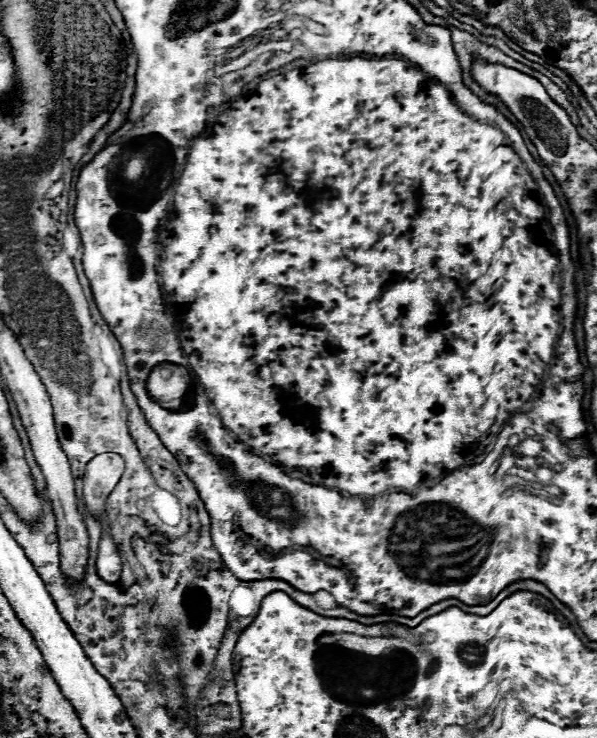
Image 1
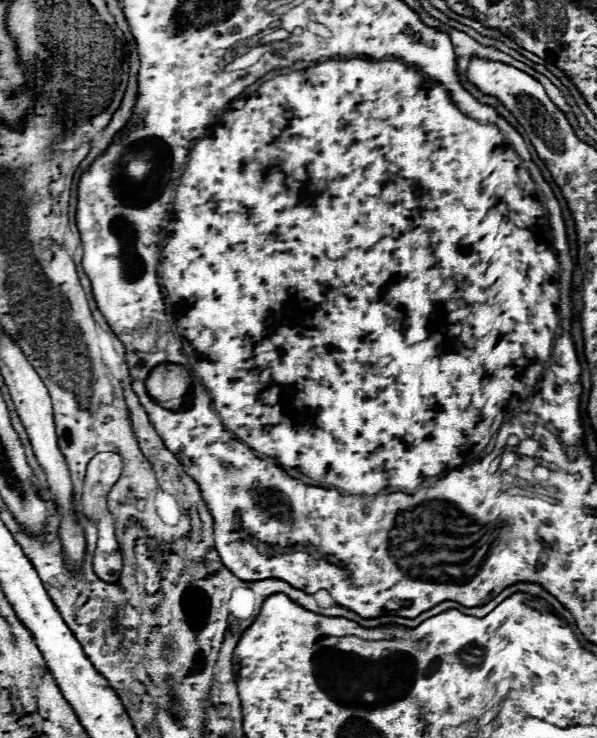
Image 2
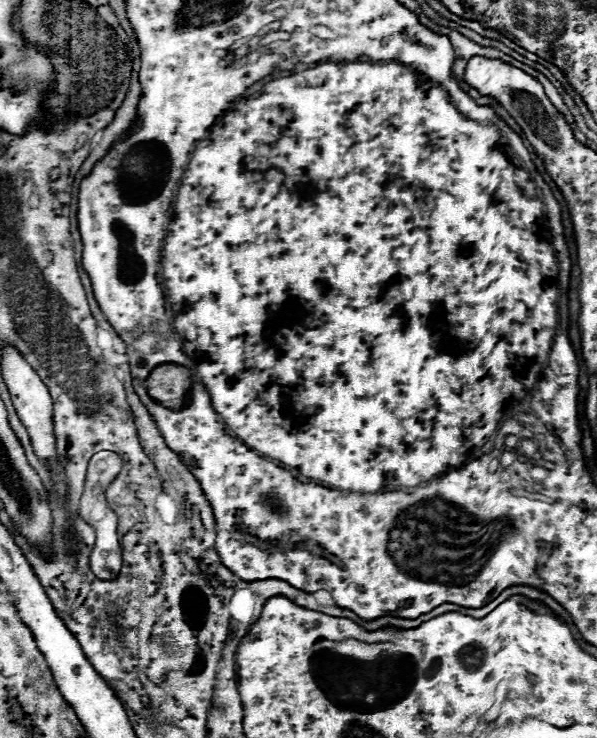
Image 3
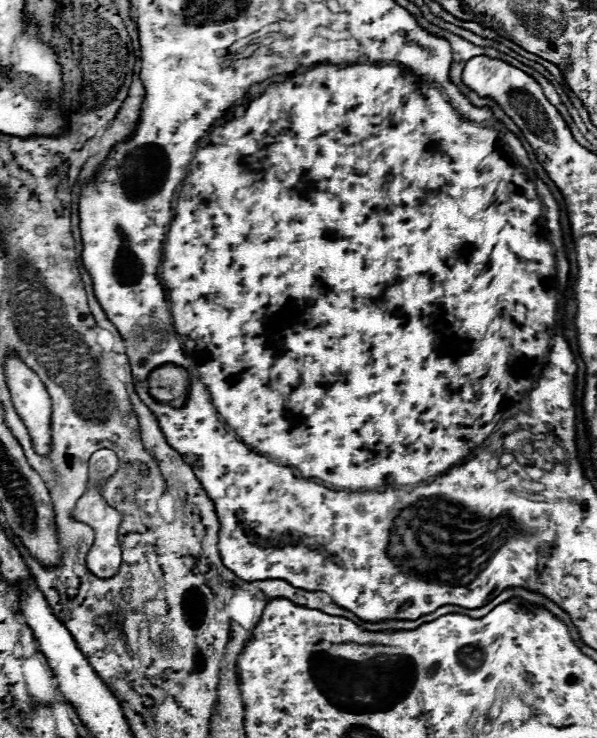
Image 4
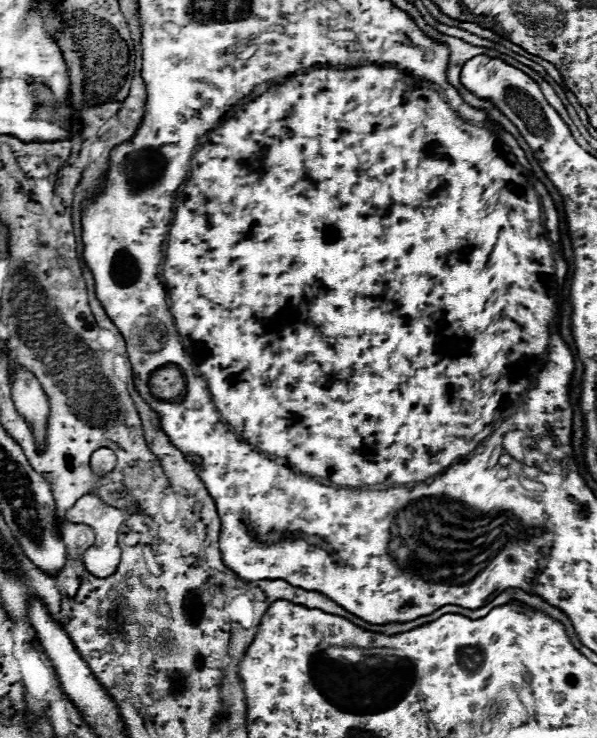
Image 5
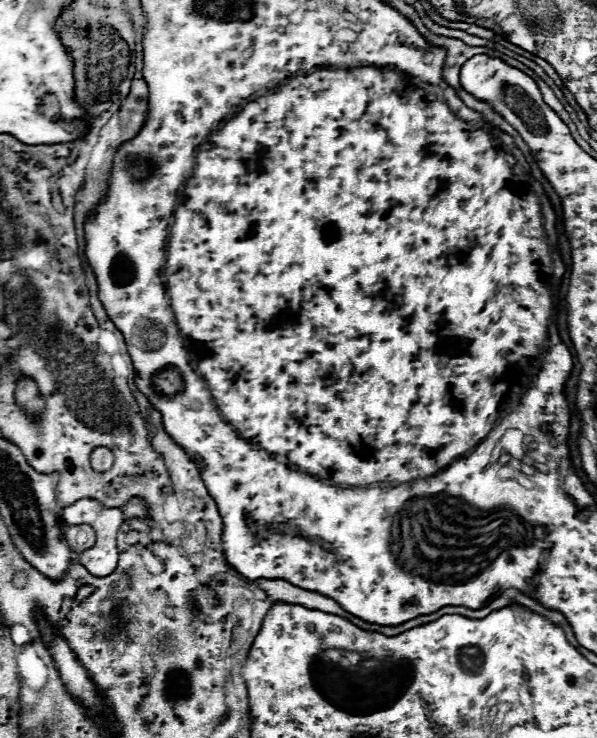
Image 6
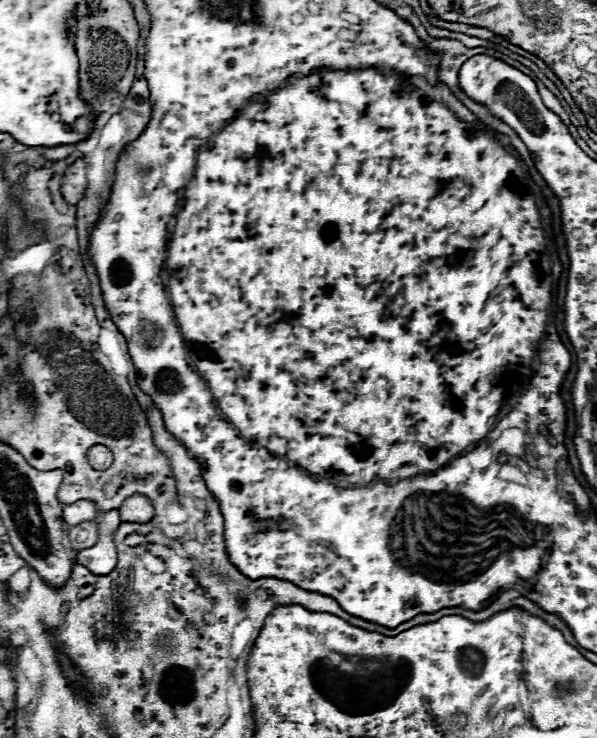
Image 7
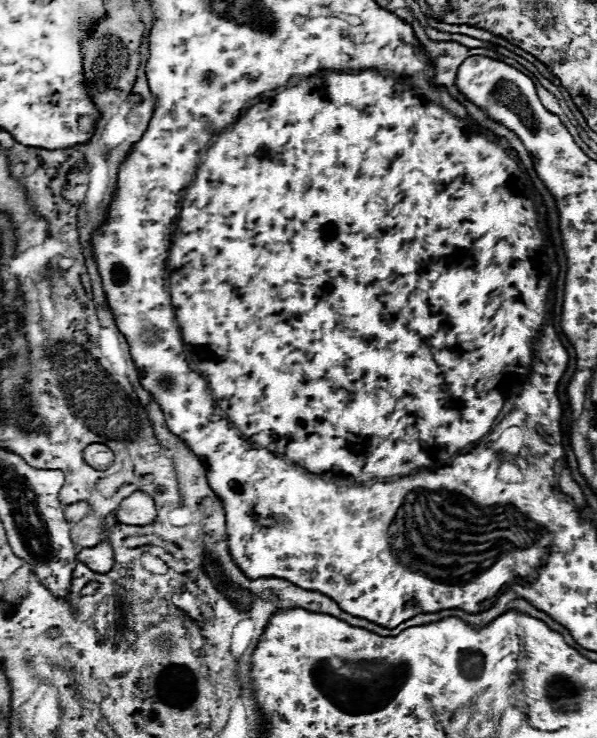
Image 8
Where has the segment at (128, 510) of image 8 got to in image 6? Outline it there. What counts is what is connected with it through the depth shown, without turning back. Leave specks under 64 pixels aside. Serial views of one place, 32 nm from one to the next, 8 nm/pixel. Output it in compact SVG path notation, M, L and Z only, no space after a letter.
M132 500L130 504L126 504L124 508L122 508L122 512L124 512L124 516L126 518L140 518L140 516L148 516L148 510L146 510L146 506L144 504L140 504L138 500Z

